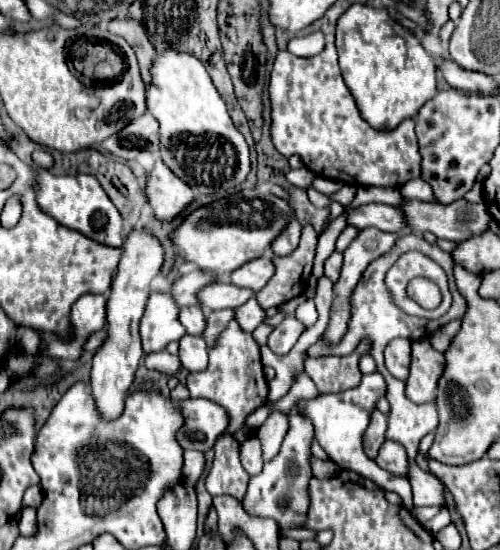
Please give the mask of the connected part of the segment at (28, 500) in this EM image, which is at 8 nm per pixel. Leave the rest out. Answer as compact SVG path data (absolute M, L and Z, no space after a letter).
M39 486L29 487L24 493L21 508L17 514L18 519L20 519L21 517L21 512L23 508L32 507L37 509L40 505L41 500L42 500L42 492L40 487Z

